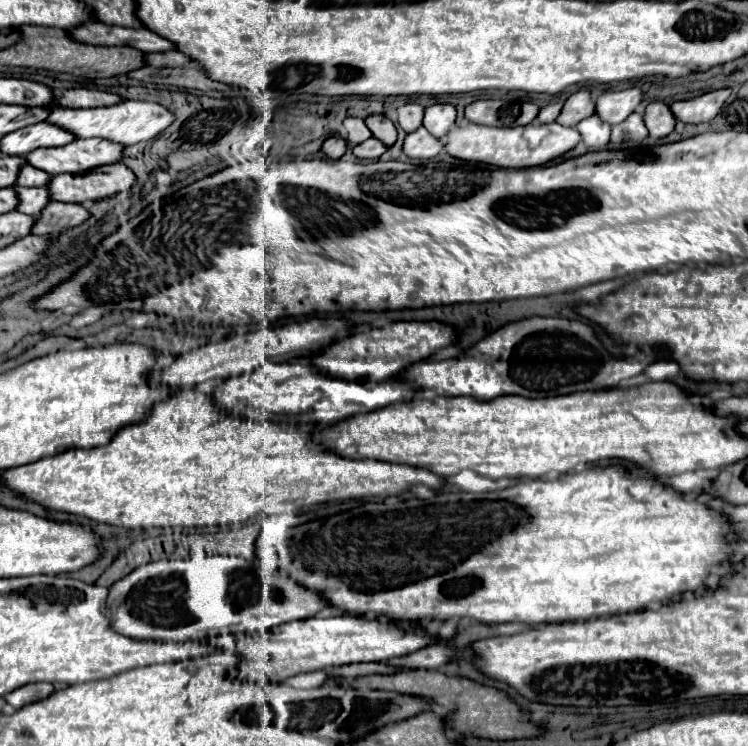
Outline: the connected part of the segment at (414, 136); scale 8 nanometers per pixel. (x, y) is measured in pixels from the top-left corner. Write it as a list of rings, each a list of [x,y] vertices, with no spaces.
[[[423,126],[417,128],[415,132],[407,134],[405,142],[403,142],[403,152],[409,158],[433,158],[441,152],[441,148],[443,148],[443,142],[439,138],[431,136]]]

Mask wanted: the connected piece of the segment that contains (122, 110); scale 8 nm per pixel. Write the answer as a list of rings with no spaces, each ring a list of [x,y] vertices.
[[[125,100],[107,108],[89,108],[89,110],[75,110],[75,108],[55,108],[47,116],[49,124],[55,124],[71,134],[75,138],[105,138],[123,146],[137,144],[141,140],[149,140],[163,132],[171,122],[173,114],[155,102],[139,102],[139,100]]]

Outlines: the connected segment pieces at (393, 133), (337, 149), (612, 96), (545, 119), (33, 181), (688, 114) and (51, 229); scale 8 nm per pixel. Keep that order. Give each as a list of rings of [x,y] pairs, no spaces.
[[[373,114],[365,122],[367,122],[367,126],[375,138],[379,138],[385,146],[393,146],[393,142],[397,140],[397,130],[385,114]]]
[[[331,136],[331,138],[327,138],[323,142],[323,148],[321,150],[323,150],[325,156],[329,156],[333,160],[339,160],[345,154],[345,150],[347,150],[347,142],[341,136]]]
[[[629,88],[623,92],[605,92],[597,98],[597,116],[601,120],[607,120],[607,124],[619,124],[635,112],[641,100],[643,92],[639,88]]]
[[[549,104],[549,106],[545,106],[541,112],[539,112],[539,116],[537,116],[537,120],[541,122],[541,124],[549,124],[549,122],[555,122],[557,120],[557,116],[561,114],[561,108],[563,108],[563,104]]]
[[[23,164],[23,168],[19,170],[19,178],[17,178],[17,184],[19,186],[47,186],[47,182],[51,180],[51,176],[43,170],[37,170],[33,168],[31,164]]]
[[[721,88],[721,90],[701,94],[697,98],[679,100],[679,102],[671,104],[671,112],[675,114],[677,120],[681,120],[685,124],[711,122],[717,116],[717,112],[721,110],[721,106],[729,94],[731,94],[731,88]]]
[[[49,202],[43,214],[35,220],[31,234],[59,234],[71,226],[81,224],[89,218],[89,212],[79,204],[63,204],[63,202]]]

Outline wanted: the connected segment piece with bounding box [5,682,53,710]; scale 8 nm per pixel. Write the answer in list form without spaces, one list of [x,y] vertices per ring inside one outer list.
[[[39,682],[39,684],[27,684],[23,688],[17,688],[15,692],[9,692],[5,696],[7,704],[15,710],[19,710],[21,706],[25,704],[31,704],[31,702],[37,702],[37,700],[43,700],[47,698],[49,694],[53,692],[53,684],[47,684],[47,682]]]

